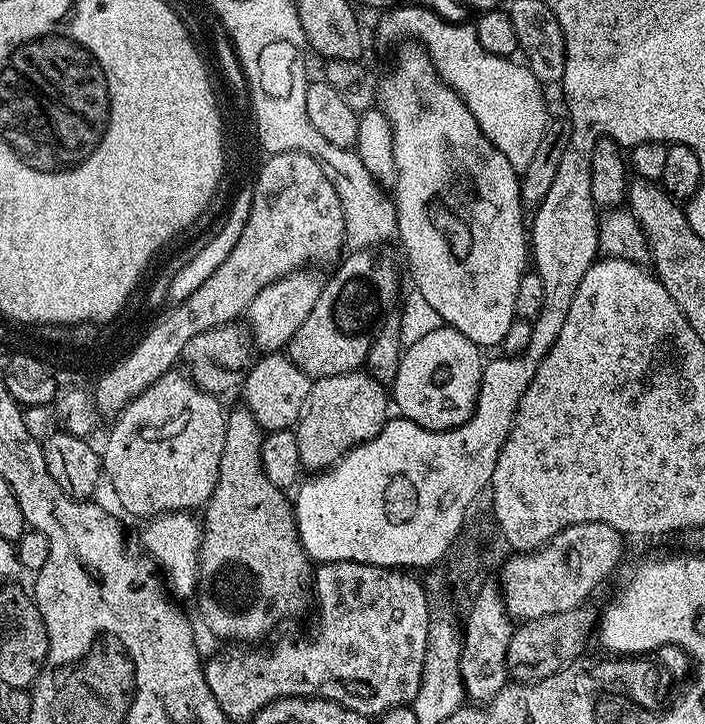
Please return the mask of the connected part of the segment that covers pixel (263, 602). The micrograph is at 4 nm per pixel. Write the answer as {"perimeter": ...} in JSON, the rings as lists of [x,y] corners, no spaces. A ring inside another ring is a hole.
{"perimeter":[[[237,406],[233,412],[231,409],[227,417],[218,482],[202,512],[200,578],[196,581],[194,603],[200,607],[205,626],[214,635],[221,636],[224,642],[260,642],[279,620],[296,616],[303,610],[304,599],[310,596],[314,564],[300,541],[296,509],[289,493],[266,478],[262,466],[265,429],[261,428],[252,411],[243,406]]]}

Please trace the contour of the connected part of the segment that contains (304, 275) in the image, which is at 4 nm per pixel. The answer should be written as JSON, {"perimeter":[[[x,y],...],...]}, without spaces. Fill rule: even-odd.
{"perimeter":[[[300,268],[296,272],[278,278],[278,282],[270,282],[270,286],[266,286],[266,290],[258,290],[258,298],[254,298],[254,302],[250,302],[246,316],[247,319],[252,319],[250,335],[253,345],[261,353],[267,354],[287,349],[294,334],[298,334],[298,330],[302,330],[302,322],[306,322],[306,318],[310,318],[310,314],[314,310],[314,302],[318,302],[320,291],[325,286],[322,276],[320,280],[320,276],[316,272],[319,271]]]}

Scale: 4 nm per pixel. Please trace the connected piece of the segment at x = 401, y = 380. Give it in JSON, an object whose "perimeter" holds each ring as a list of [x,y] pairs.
{"perimeter":[[[441,326],[438,330],[430,330],[418,342],[407,345],[401,351],[400,365],[396,368],[396,377],[390,382],[390,396],[403,419],[414,422],[426,430],[448,432],[465,424],[476,411],[476,399],[480,393],[480,373],[482,371],[481,349],[476,347],[466,334],[458,330]]]}

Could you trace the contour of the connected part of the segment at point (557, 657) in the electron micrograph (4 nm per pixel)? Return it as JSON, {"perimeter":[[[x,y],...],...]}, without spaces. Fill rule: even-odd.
{"perimeter":[[[588,606],[566,610],[562,614],[550,614],[534,620],[517,623],[512,629],[510,650],[506,650],[508,674],[513,681],[533,684],[562,672],[573,662],[579,661],[584,652],[588,635],[593,635],[598,616]]]}

